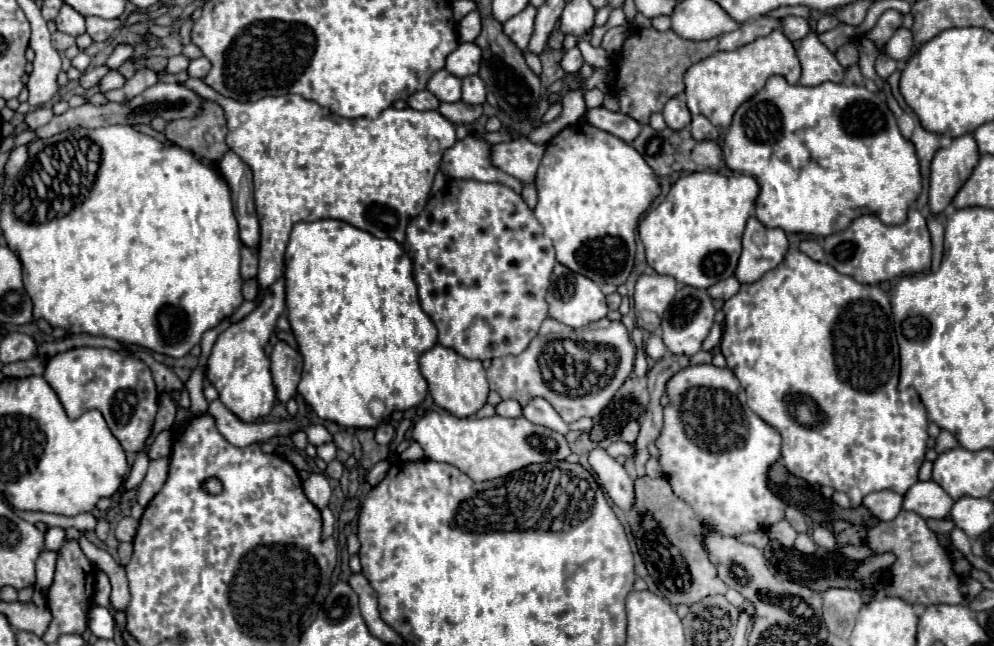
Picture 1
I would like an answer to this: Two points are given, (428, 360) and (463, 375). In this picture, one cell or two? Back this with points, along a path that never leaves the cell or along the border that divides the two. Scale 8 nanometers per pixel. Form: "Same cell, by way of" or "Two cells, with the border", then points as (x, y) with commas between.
Same cell, by way of (435, 381), (458, 387)

